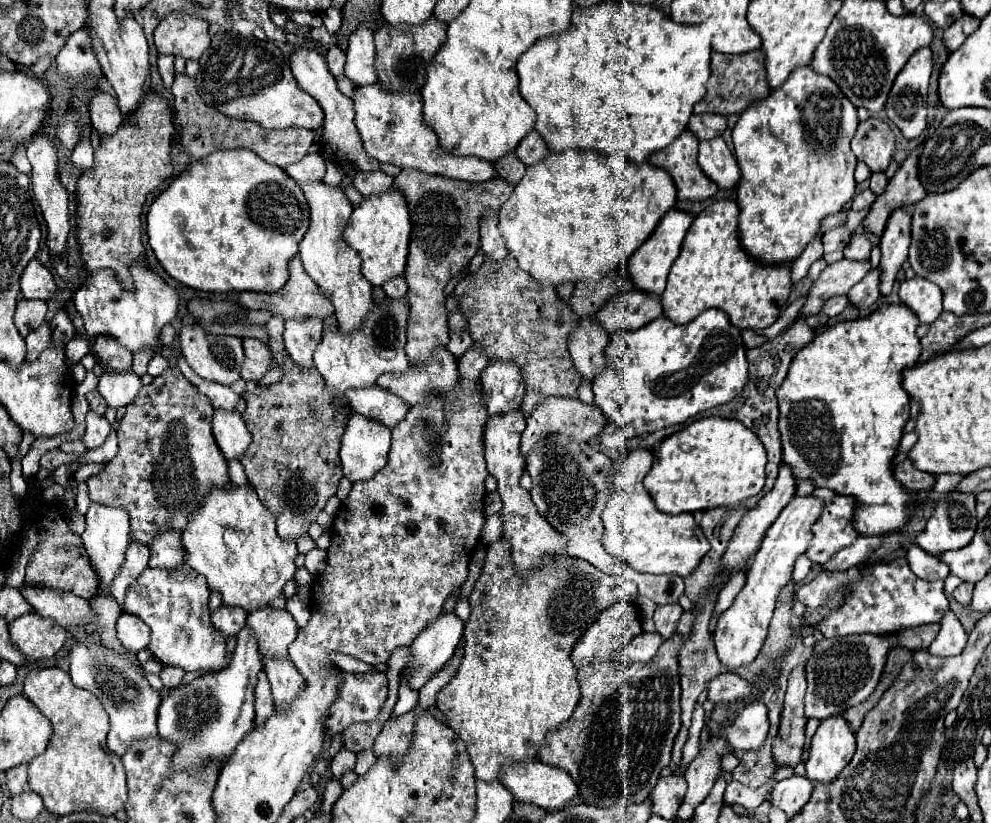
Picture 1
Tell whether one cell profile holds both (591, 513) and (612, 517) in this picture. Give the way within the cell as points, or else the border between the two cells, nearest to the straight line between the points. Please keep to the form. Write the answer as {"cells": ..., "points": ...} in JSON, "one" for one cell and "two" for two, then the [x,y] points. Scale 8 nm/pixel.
{"cells":"two","points":[[614,462],[614,467],[608,480],[608,499],[601,513],[604,527],[602,544],[604,544],[605,549],[611,555],[622,559],[633,568]]}

